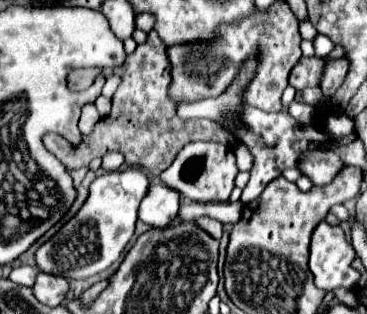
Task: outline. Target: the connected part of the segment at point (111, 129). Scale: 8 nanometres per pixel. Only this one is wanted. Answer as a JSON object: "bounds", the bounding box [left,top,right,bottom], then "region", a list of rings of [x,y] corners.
{"bounds":[43,31,231,177],"region":[[[151,31],[147,35],[147,41],[143,45],[137,45],[123,67],[117,67],[117,73],[123,77],[123,81],[113,95],[111,115],[101,119],[93,133],[83,137],[83,143],[77,149],[73,149],[63,137],[55,133],[47,133],[43,137],[45,147],[69,169],[89,165],[91,159],[103,157],[109,151],[121,151],[127,165],[145,167],[151,175],[159,177],[189,141],[219,141],[223,145],[229,145],[231,135],[223,133],[223,129],[219,129],[219,125],[213,125],[213,121],[181,121],[177,117],[177,105],[167,99],[167,85],[171,81],[171,75],[165,51],[167,47],[159,39],[159,35]]]}

